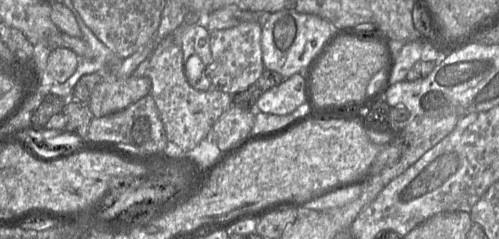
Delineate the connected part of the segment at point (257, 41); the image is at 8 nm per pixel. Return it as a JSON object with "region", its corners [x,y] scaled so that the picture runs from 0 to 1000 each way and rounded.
{"region":[[[523,88],[493,92],[469,117],[421,134],[425,259],[415,280],[415,318],[429,372],[469,397],[513,351],[531,289],[523,155]]]}

